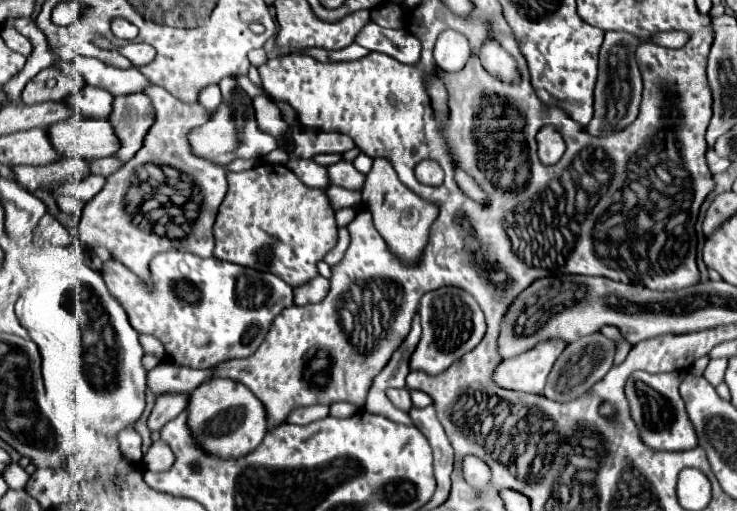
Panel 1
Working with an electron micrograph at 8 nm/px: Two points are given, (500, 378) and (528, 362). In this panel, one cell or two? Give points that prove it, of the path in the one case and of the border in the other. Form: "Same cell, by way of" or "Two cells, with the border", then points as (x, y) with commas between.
Same cell, by way of (515, 374)

